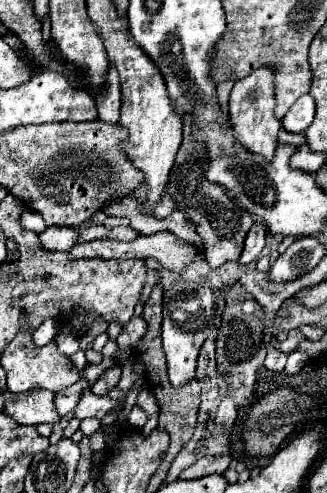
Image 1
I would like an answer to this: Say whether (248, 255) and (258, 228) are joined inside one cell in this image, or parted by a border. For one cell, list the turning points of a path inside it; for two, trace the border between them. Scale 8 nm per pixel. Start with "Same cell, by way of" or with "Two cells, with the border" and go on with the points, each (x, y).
Same cell, by way of (256, 250), (260, 236)

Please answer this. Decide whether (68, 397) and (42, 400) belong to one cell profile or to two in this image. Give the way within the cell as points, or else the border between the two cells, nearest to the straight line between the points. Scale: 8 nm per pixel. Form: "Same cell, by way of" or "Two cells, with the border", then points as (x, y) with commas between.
Two cells, with the border (56, 393), (55, 407), (57, 413), (63, 416)

